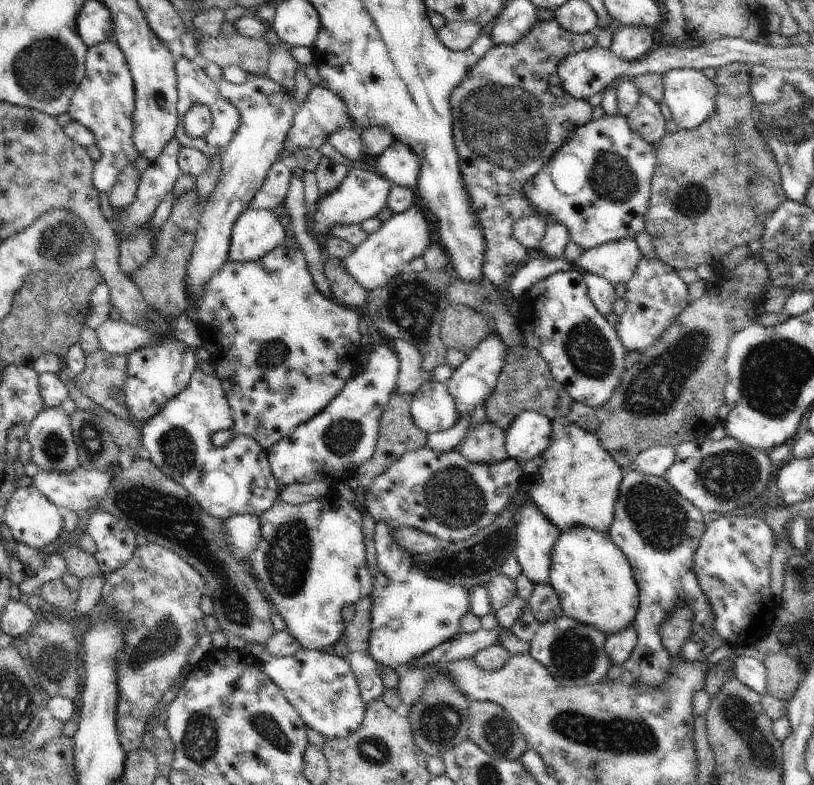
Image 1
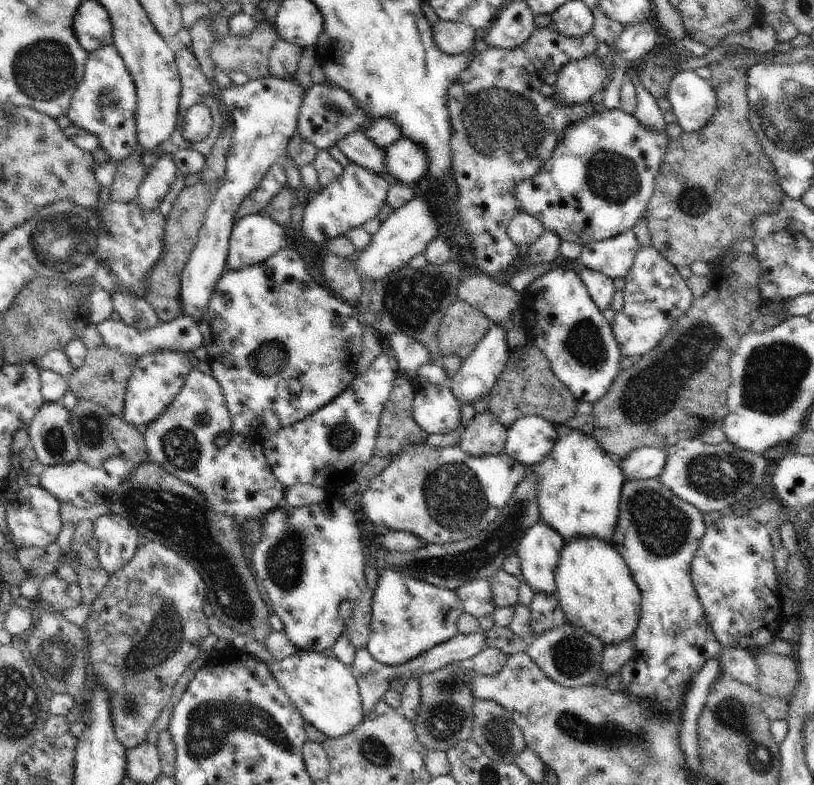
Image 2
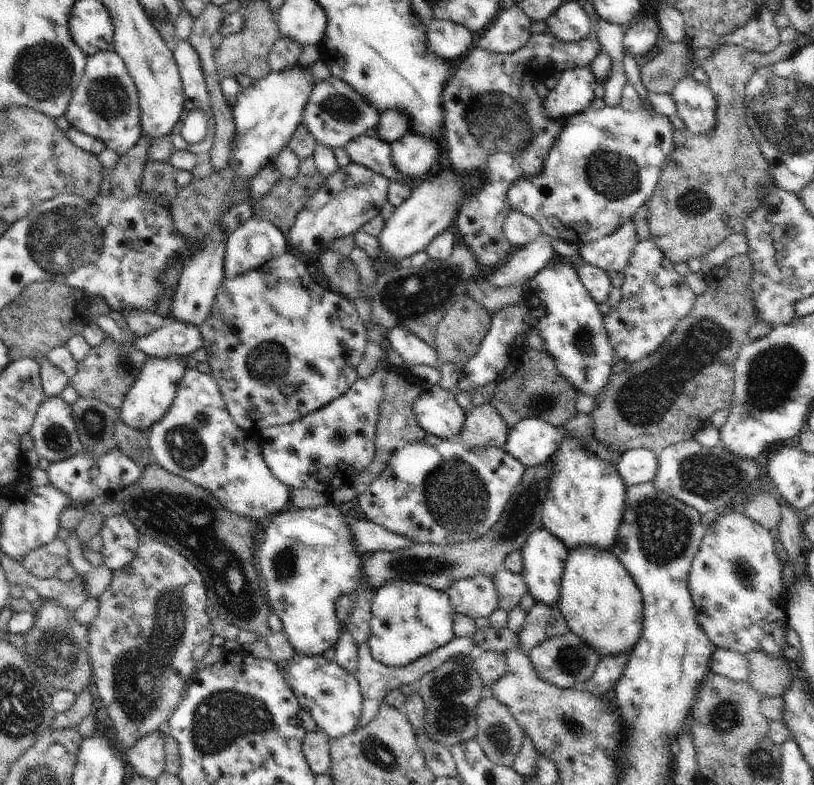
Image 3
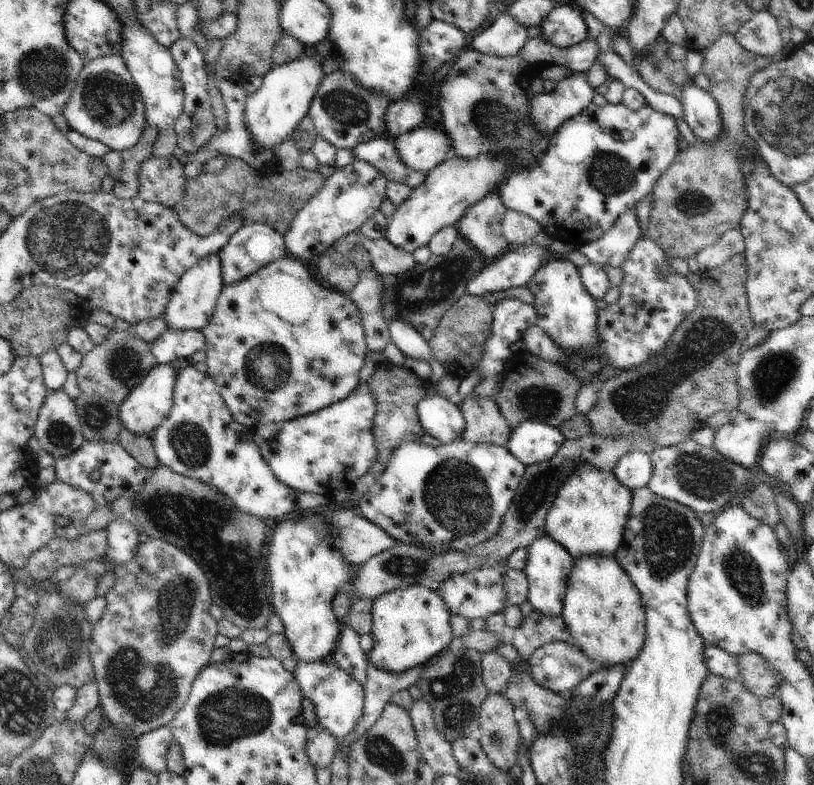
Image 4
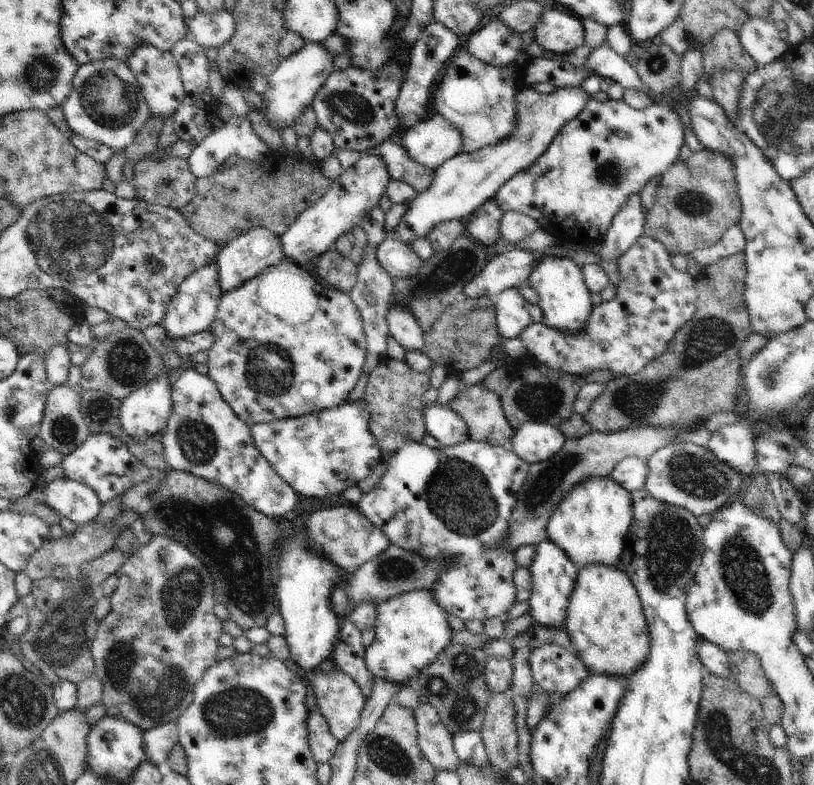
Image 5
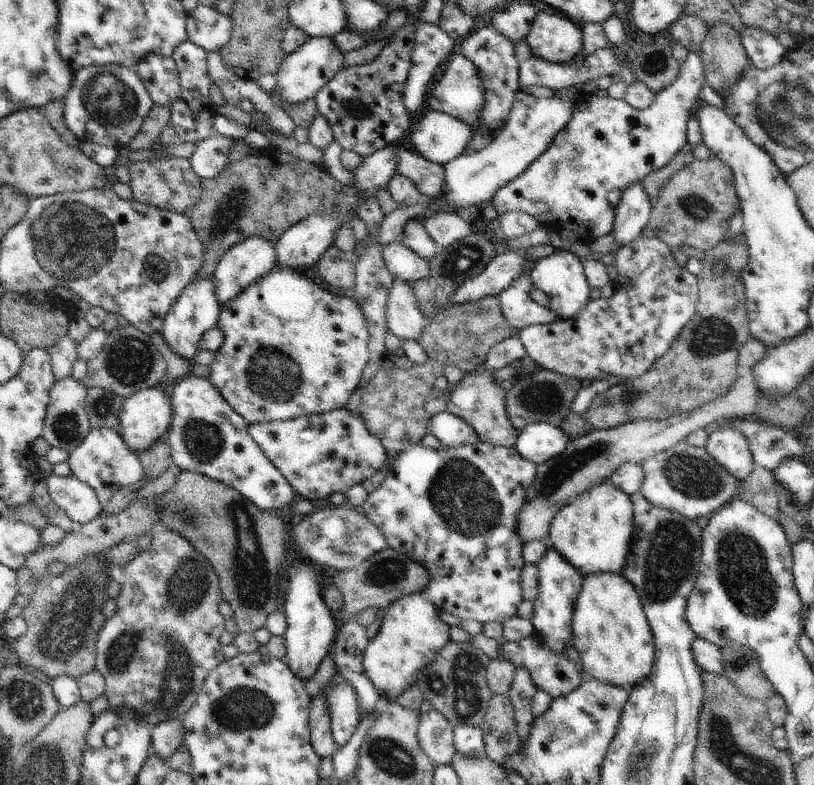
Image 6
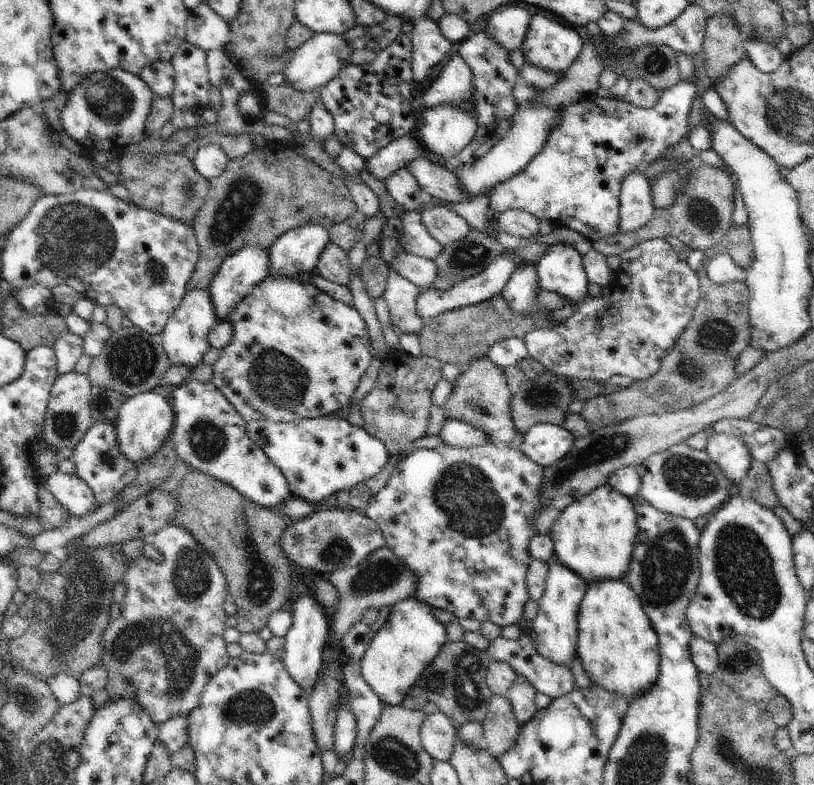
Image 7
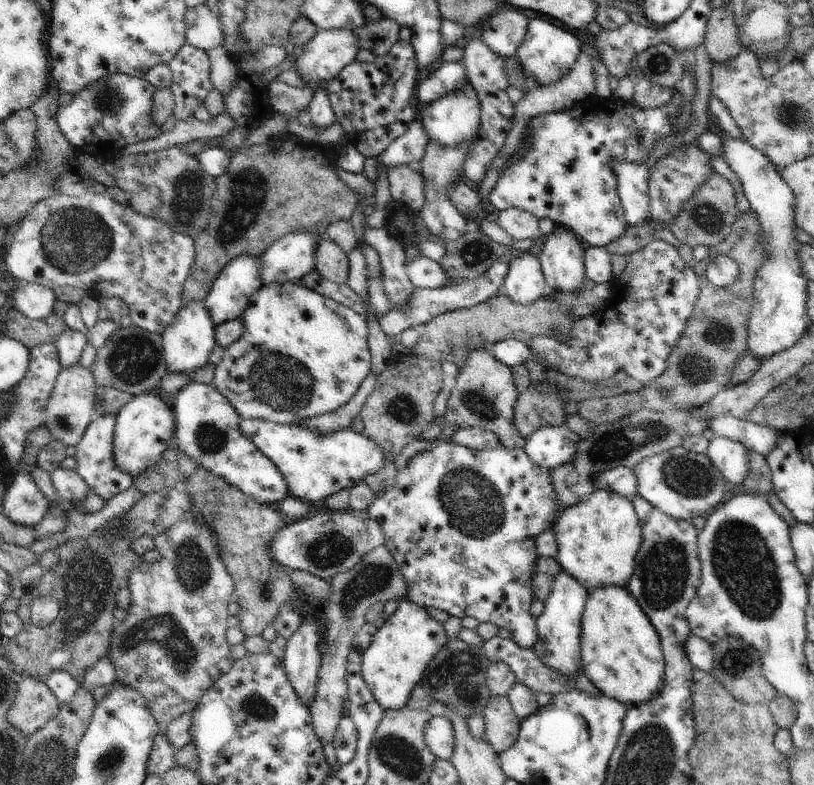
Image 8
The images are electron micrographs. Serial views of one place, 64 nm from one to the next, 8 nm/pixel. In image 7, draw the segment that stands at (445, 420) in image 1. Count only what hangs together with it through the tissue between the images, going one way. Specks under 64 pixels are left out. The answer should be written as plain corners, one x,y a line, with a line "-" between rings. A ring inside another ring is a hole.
448,420
444,422
440,435
443,444
450,446
460,446
464,448
484,446
490,443
490,436
471,424
460,422
460,420

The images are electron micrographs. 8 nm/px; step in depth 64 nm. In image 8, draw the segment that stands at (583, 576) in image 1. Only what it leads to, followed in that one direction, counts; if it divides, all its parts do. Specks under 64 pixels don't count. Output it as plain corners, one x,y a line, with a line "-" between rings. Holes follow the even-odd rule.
604,586
604,588
589,591
589,594
584,616
582,616
582,636
580,638
584,674
604,696
618,700
627,708
636,706
636,704
648,704
662,692
666,668
666,660
664,660
656,628
642,608
638,606
636,598
632,596
627,587

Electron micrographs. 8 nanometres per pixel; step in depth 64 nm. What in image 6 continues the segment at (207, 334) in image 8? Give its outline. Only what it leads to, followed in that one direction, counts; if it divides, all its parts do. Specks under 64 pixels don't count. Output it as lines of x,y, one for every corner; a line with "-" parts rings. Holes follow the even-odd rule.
206,276
204,280
192,279
164,319
160,332
164,342
170,346
174,354
182,356
184,360
191,363
194,356
200,353
200,338
207,330
217,326
220,309
218,300
216,300
216,292
214,292
214,277

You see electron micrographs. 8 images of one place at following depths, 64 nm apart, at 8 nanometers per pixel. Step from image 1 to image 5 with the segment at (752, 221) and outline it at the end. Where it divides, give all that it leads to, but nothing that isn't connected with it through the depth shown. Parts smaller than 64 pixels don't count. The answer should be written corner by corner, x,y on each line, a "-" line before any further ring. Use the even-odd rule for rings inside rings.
724,28
710,38
706,44
700,46
703,60
702,74
704,80
712,86
714,101
716,101
726,112
726,116
736,123
738,120
738,100
744,79
757,68
752,56
746,52
739,39
739,33
-
706,147
693,152
688,160
672,163
662,175
654,206
647,213
643,236
662,242
671,256
712,248
732,224
741,221
742,202
737,188
730,158

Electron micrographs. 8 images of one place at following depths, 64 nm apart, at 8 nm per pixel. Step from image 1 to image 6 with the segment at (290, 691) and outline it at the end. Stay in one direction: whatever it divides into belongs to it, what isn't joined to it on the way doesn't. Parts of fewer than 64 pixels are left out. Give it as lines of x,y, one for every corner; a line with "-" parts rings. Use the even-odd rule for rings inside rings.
337,677
324,688
328,694
330,704
330,718
332,736
338,750
350,742
354,732
358,728
360,716
358,716
358,698
354,688

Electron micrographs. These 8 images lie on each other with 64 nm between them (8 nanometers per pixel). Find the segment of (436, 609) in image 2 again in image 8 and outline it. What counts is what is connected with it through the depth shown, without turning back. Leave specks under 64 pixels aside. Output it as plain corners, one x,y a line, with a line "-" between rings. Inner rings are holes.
402,599
388,620
379,625
376,636
362,655
360,672
376,702
384,710
402,710
406,707
410,693
422,680
426,666
449,640
443,624
434,620
424,606

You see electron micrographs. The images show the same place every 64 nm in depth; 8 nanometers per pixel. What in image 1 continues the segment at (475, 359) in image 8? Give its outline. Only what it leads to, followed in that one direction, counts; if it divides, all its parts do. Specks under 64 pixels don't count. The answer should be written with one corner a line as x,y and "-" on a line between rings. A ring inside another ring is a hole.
486,418
480,426
467,430
458,450
468,462
496,464
509,457
505,438
505,431

